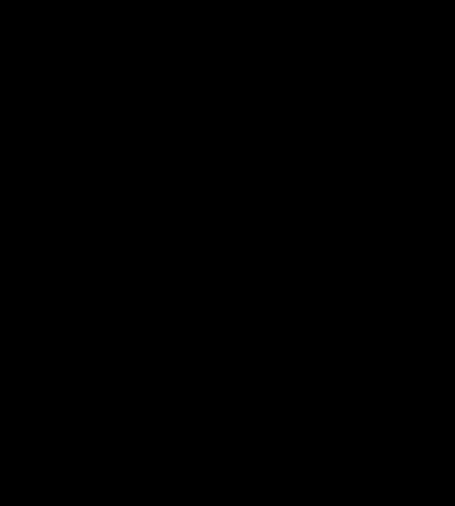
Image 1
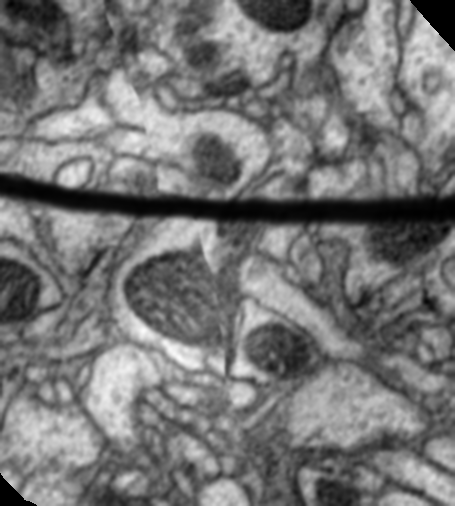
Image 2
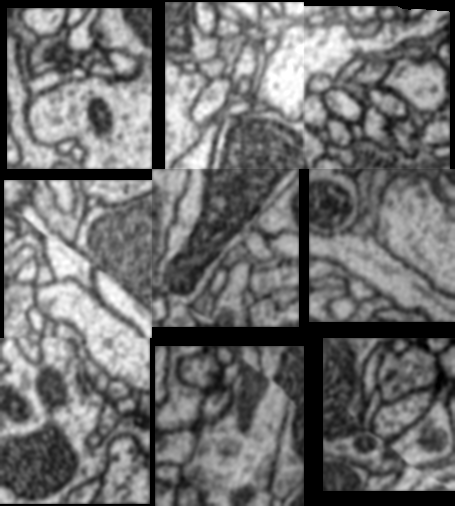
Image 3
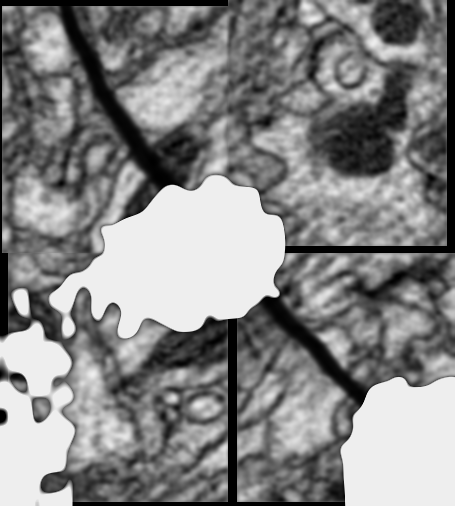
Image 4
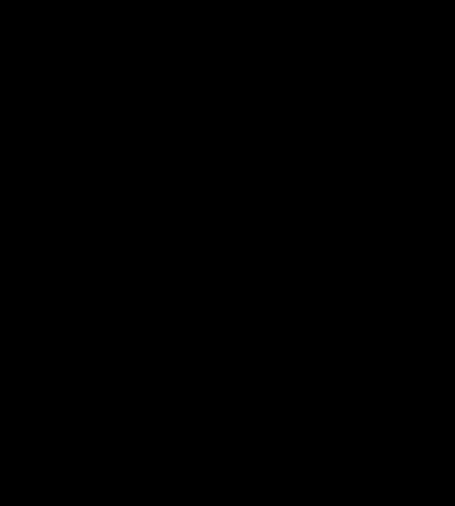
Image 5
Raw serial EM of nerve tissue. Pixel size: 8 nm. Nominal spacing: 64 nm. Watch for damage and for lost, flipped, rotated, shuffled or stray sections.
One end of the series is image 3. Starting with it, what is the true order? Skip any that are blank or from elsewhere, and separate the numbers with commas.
3, 2, 4

